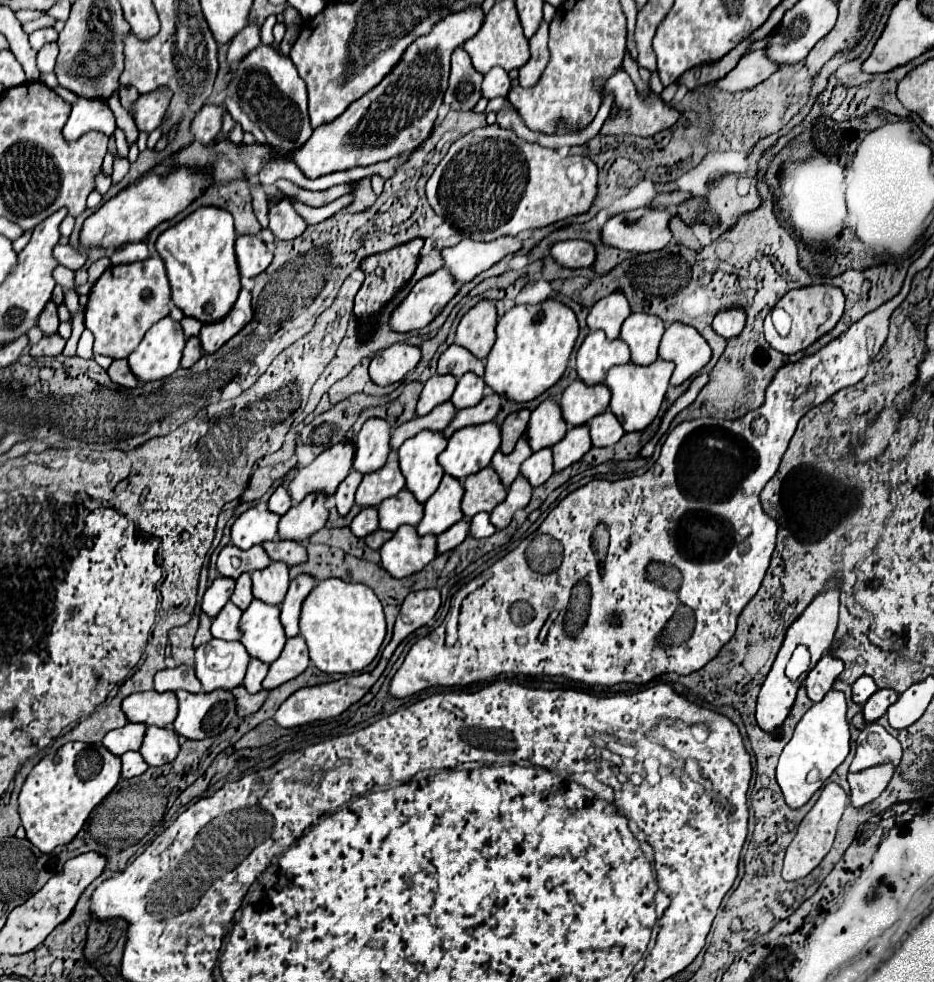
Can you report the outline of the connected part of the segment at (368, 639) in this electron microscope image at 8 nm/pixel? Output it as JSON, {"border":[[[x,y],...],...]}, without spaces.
{"border":[[[329,578],[327,582],[319,582],[305,598],[299,632],[309,646],[311,662],[321,672],[361,672],[373,662],[385,638],[383,606],[371,588],[339,582],[339,578]]]}

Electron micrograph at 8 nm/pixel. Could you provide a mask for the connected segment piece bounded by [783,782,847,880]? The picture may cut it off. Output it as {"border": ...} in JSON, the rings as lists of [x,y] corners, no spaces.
{"border":[[[833,782],[825,784],[825,788],[821,792],[821,798],[811,808],[811,812],[803,818],[803,822],[799,824],[797,836],[793,838],[793,842],[787,848],[785,864],[783,864],[783,878],[785,880],[805,878],[813,868],[817,868],[821,864],[821,860],[827,856],[827,852],[833,846],[837,824],[841,820],[841,814],[843,814],[845,806],[847,806],[847,794],[843,792],[843,788],[839,784],[833,784]]]}

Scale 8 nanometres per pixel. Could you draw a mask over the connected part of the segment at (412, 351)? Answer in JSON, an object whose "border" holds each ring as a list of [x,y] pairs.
{"border":[[[393,344],[379,352],[369,366],[369,376],[377,386],[389,386],[399,382],[421,360],[421,350],[409,344]]]}

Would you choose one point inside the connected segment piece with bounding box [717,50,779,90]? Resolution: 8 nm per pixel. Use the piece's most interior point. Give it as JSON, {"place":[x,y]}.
{"place":[755,67]}

